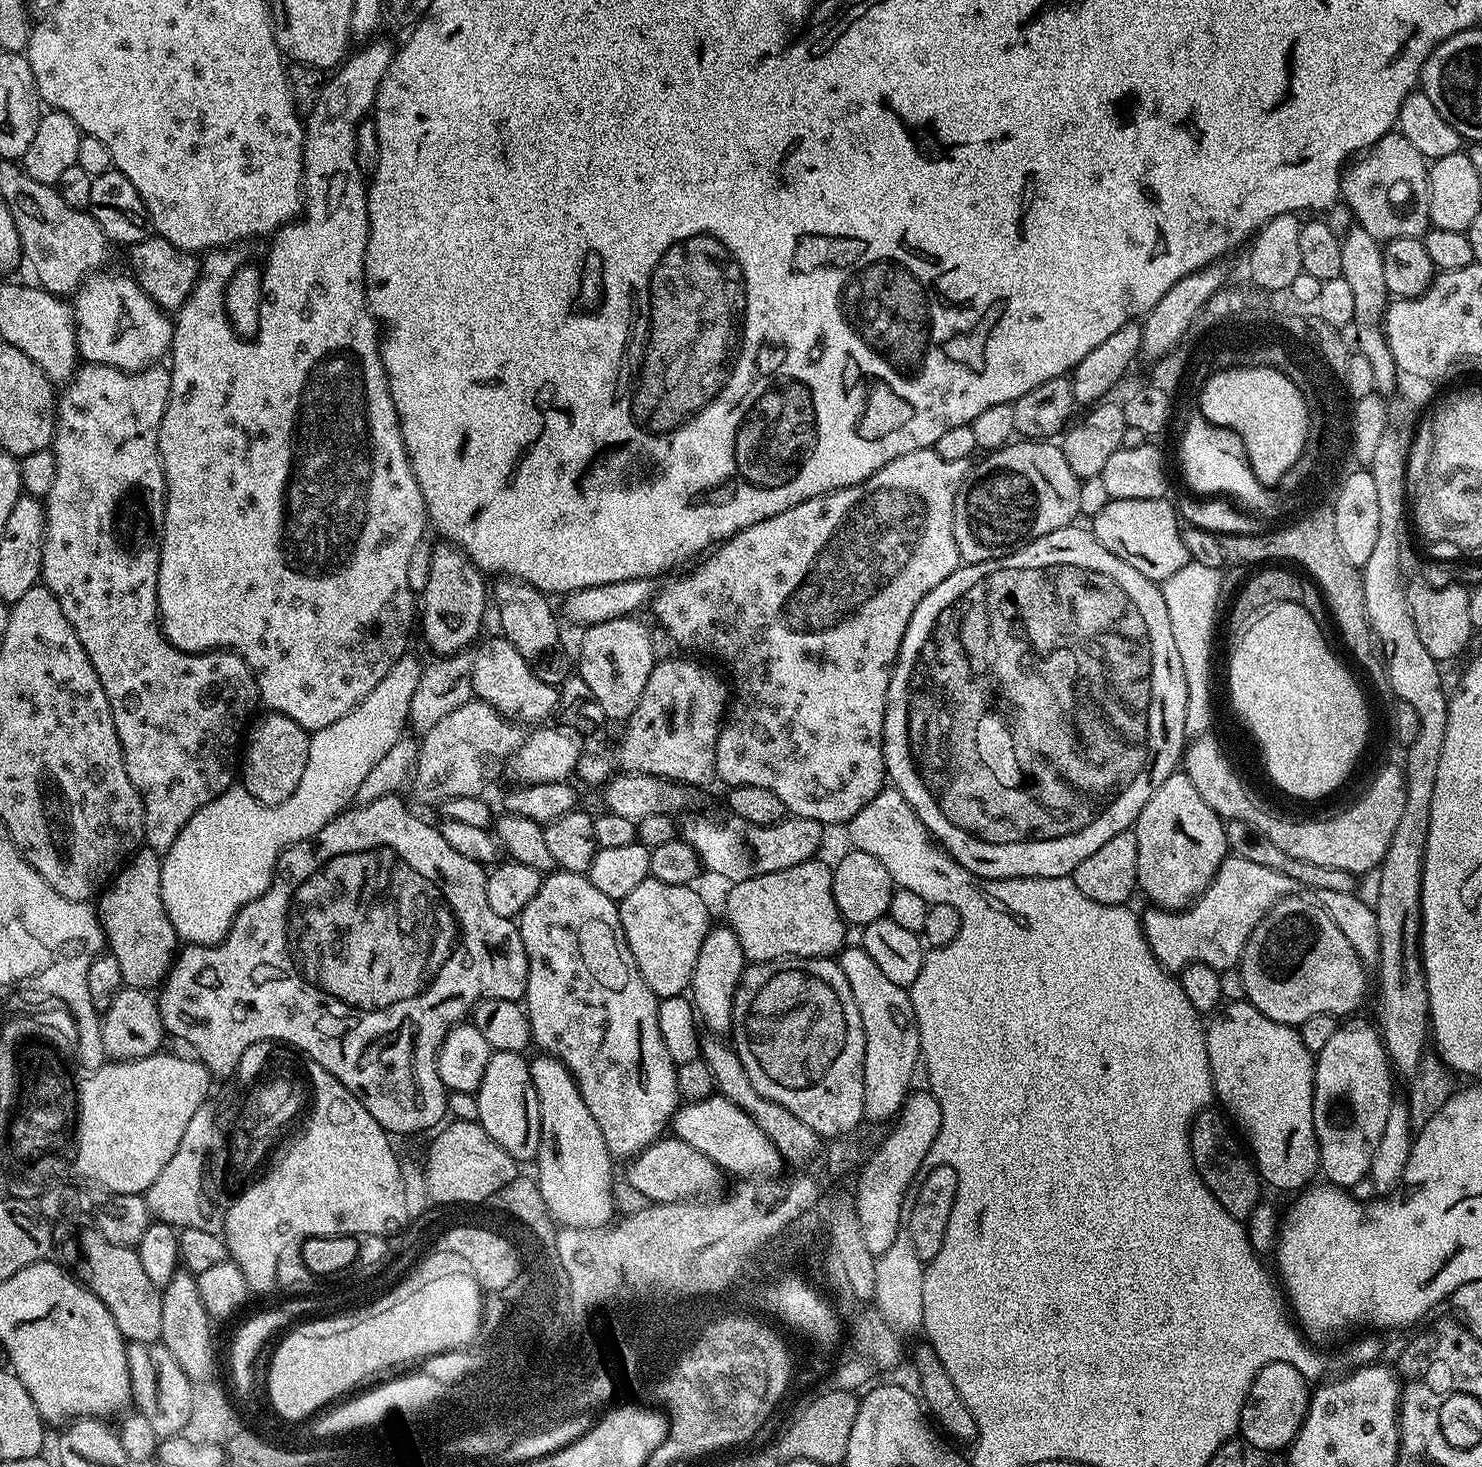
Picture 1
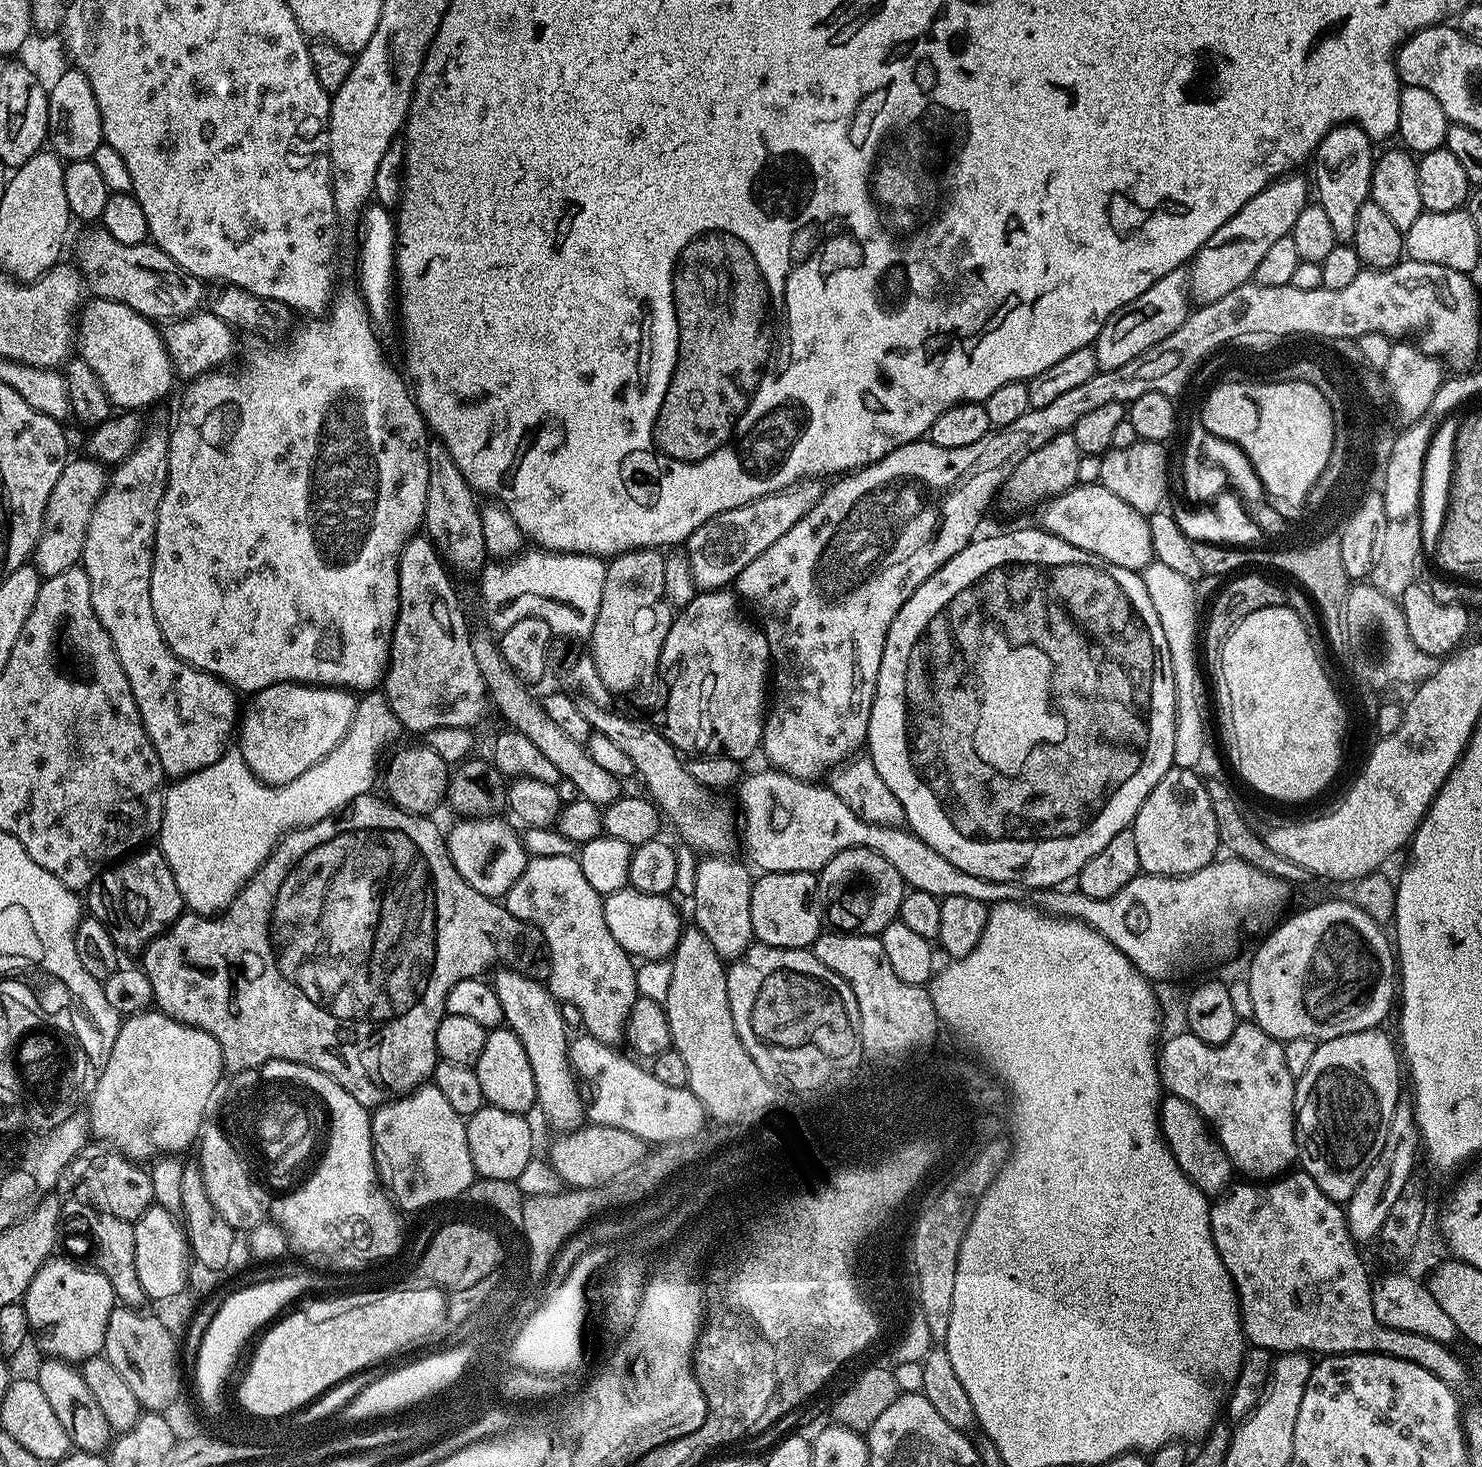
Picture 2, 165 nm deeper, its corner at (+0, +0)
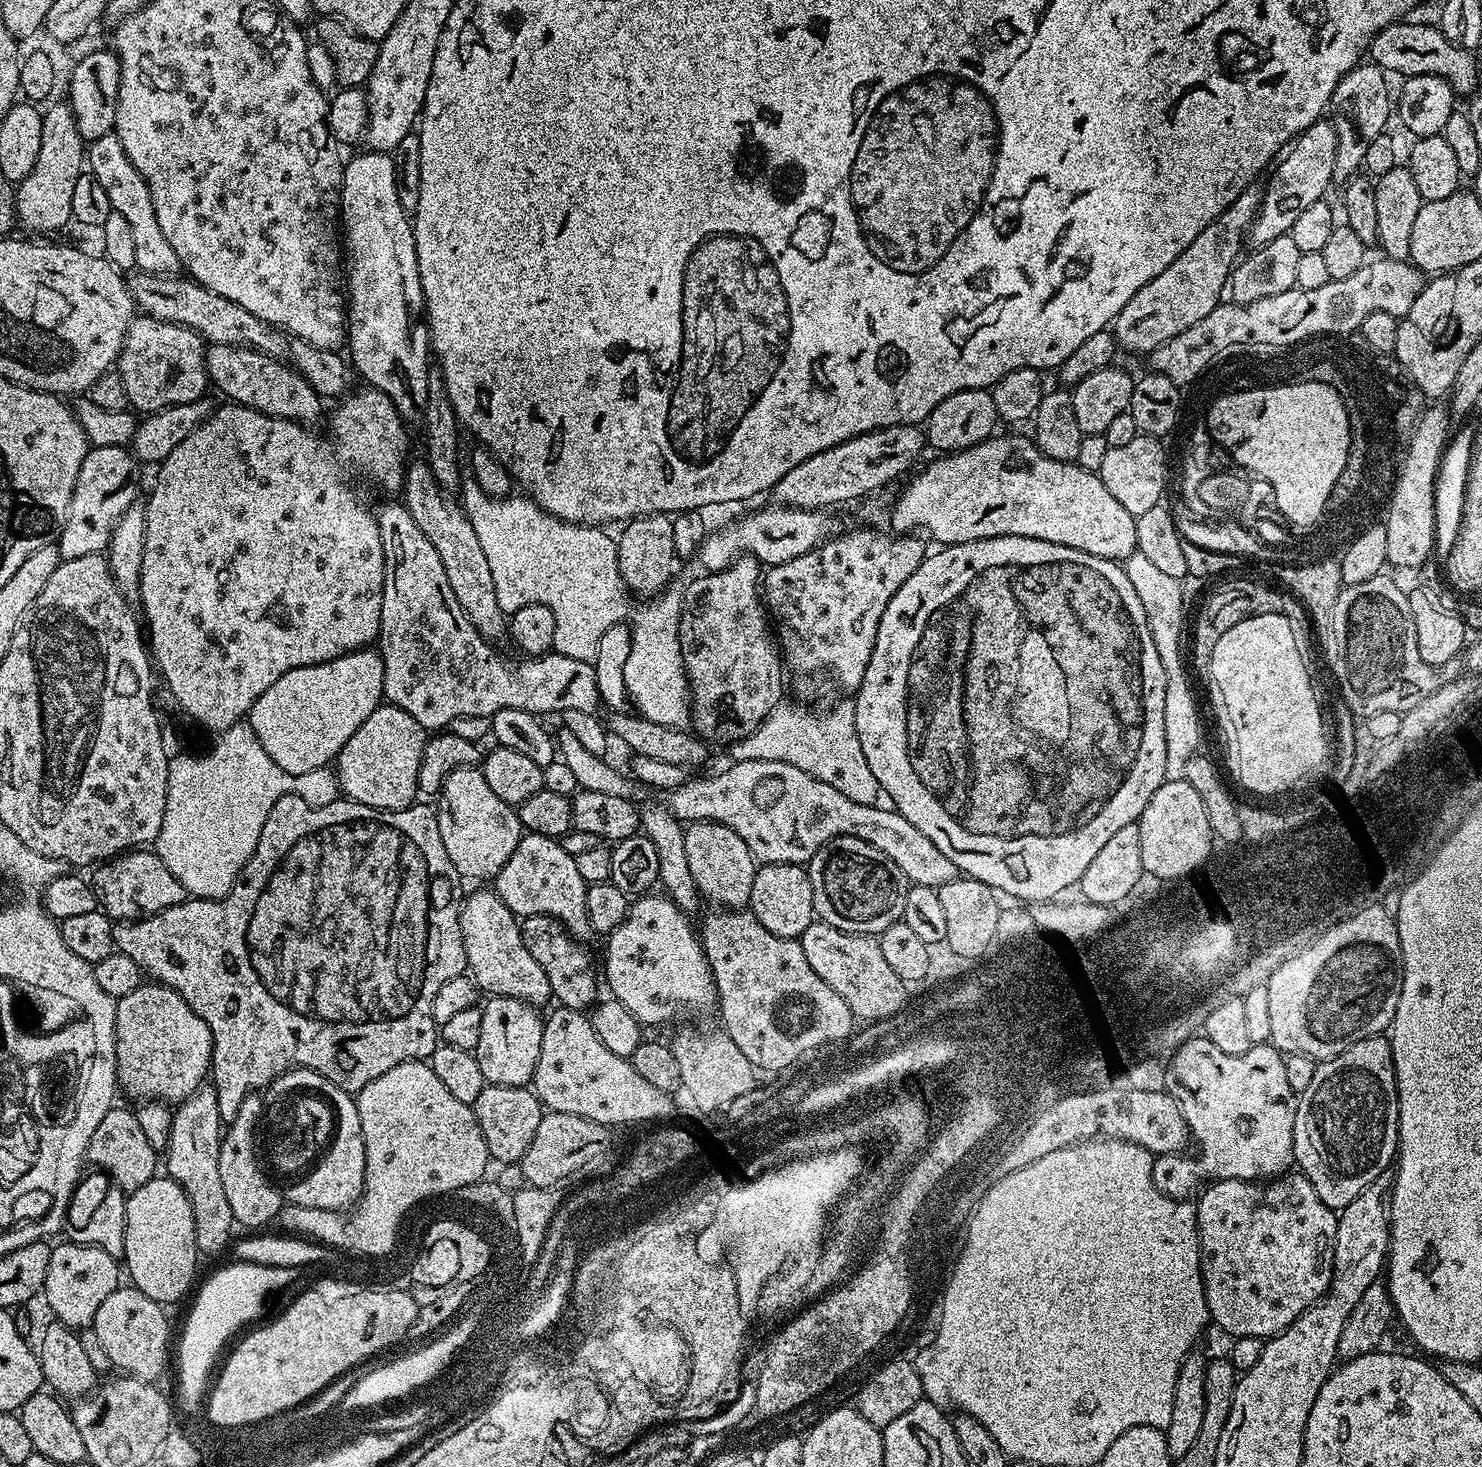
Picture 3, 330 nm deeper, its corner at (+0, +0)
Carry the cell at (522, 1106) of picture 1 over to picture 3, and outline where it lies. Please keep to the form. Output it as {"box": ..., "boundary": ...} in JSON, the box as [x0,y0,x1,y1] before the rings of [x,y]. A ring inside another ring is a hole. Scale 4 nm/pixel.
{"box":[475,995,544,1086],"boundary":[[[489,995],[482,1004],[482,1034],[475,1053],[485,1081],[498,1086],[531,1085],[544,1037],[544,1020],[533,1005],[513,996]]]}

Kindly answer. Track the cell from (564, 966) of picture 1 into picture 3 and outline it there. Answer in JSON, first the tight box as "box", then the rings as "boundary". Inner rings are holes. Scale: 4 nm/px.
{"box":[494,834,589,938],"boundary":[[[534,834],[521,835],[514,854],[494,877],[494,891],[502,898],[504,905],[518,918],[542,914],[564,924],[564,932],[572,938],[589,935],[586,894],[588,883],[578,874],[575,856],[562,850],[559,839]]]}

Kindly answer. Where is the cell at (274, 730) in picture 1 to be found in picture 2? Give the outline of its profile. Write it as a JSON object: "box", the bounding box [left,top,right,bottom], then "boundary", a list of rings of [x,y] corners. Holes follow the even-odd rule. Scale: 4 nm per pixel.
{"box":[238,684,358,788],"boundary":[[[275,684],[255,693],[238,720],[238,747],[260,783],[273,788],[306,774],[344,737],[358,703],[351,691],[308,684]]]}

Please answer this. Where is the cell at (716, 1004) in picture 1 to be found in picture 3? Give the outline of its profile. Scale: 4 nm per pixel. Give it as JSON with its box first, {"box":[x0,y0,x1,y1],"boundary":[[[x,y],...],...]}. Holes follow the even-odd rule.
{"box":[685,820,758,910],"boundary":[[[716,820],[692,822],[685,827],[686,862],[690,862],[690,874],[694,876],[696,891],[720,910],[740,910],[748,904],[750,890],[754,890],[754,874],[758,861],[752,852],[730,830],[730,826]]]}

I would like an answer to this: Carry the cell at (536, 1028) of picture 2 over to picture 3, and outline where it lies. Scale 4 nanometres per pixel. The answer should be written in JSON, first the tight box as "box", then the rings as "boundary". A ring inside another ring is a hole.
{"box":[459,890,550,1006],"boundary":[[[492,890],[472,892],[465,900],[463,897],[459,909],[467,971],[481,993],[513,996],[533,1006],[541,1006],[550,1000],[550,978],[546,978],[542,966],[538,966],[530,950],[526,950],[520,937],[520,920],[504,905],[502,898]]]}

